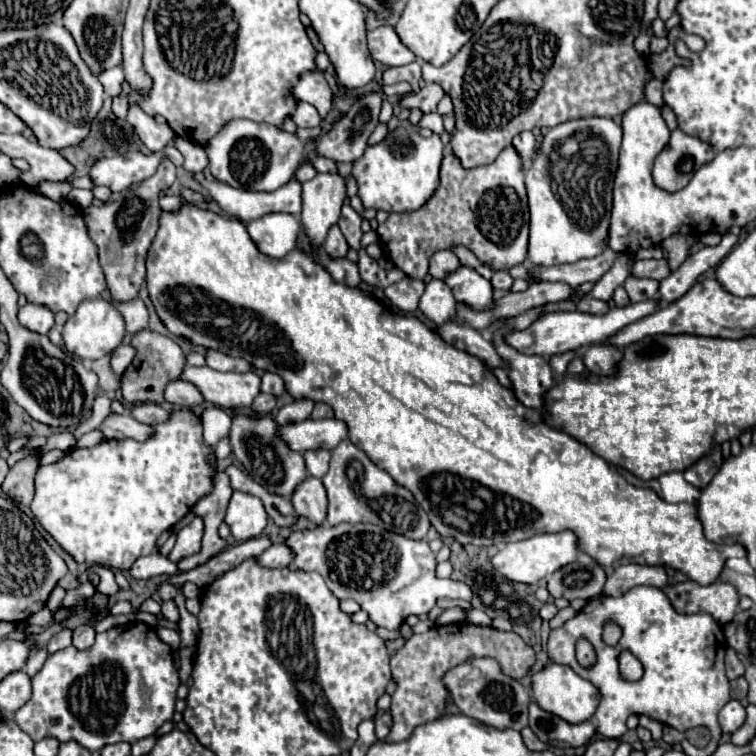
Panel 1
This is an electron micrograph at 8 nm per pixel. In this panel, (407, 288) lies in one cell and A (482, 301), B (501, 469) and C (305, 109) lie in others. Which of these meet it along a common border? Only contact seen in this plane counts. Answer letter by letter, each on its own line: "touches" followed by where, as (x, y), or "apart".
A: apart
B: touches (402, 312)
C: apart

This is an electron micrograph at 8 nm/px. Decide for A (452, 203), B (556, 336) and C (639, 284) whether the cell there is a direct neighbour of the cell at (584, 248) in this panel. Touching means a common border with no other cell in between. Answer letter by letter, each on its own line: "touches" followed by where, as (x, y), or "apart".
A: touches (528, 216)
B: apart
C: apart

